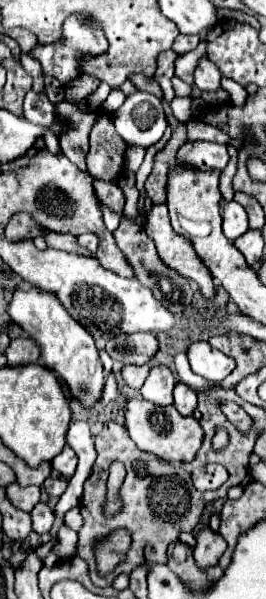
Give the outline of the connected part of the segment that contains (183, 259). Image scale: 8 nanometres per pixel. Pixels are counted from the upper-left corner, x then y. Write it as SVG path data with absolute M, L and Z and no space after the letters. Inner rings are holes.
M164 204L152 206L152 212L146 216L144 230L154 240L160 258L172 270L176 270L184 278L192 278L200 286L206 300L214 296L212 274L204 268L202 260L196 256L190 242L172 230L172 224L168 218L168 208Z

